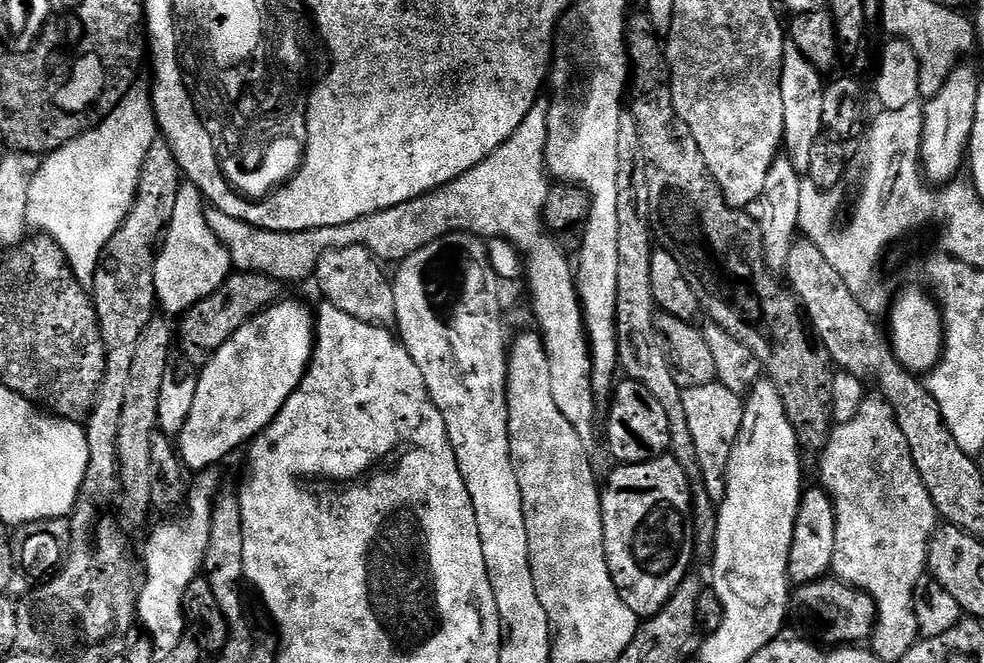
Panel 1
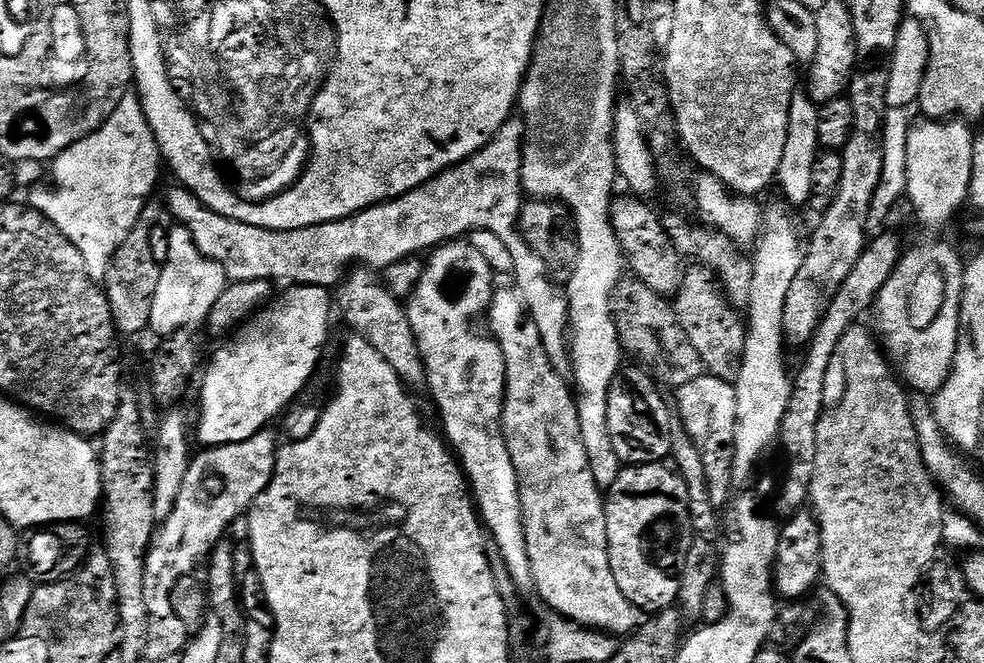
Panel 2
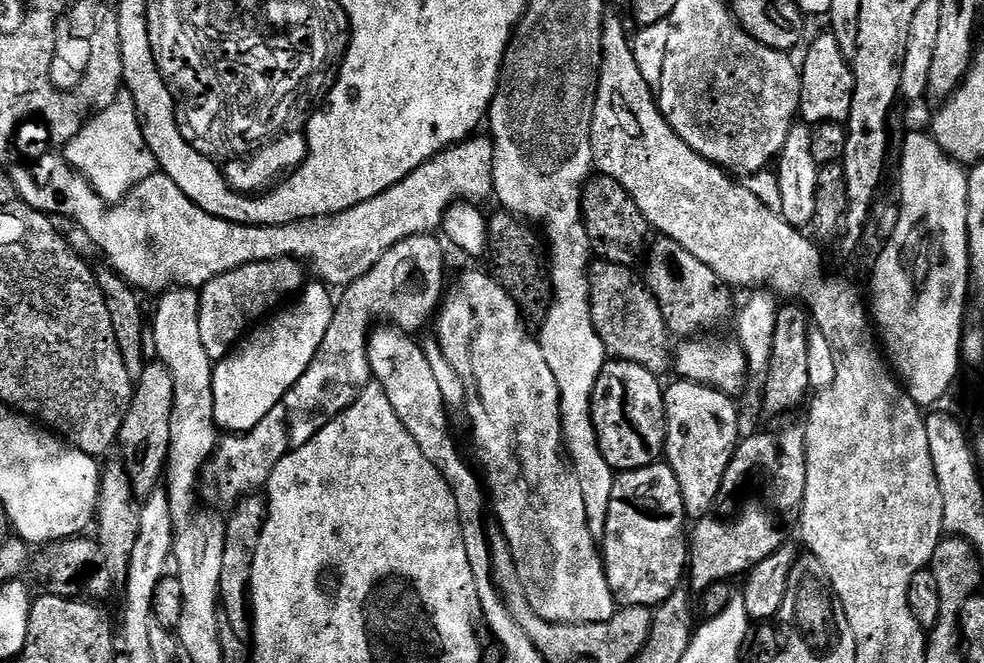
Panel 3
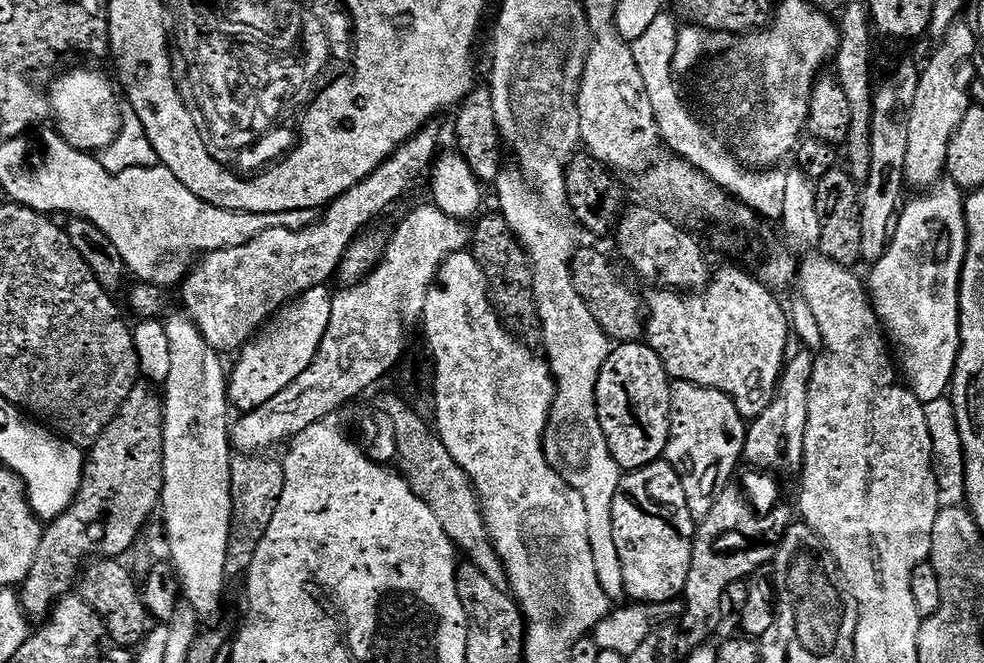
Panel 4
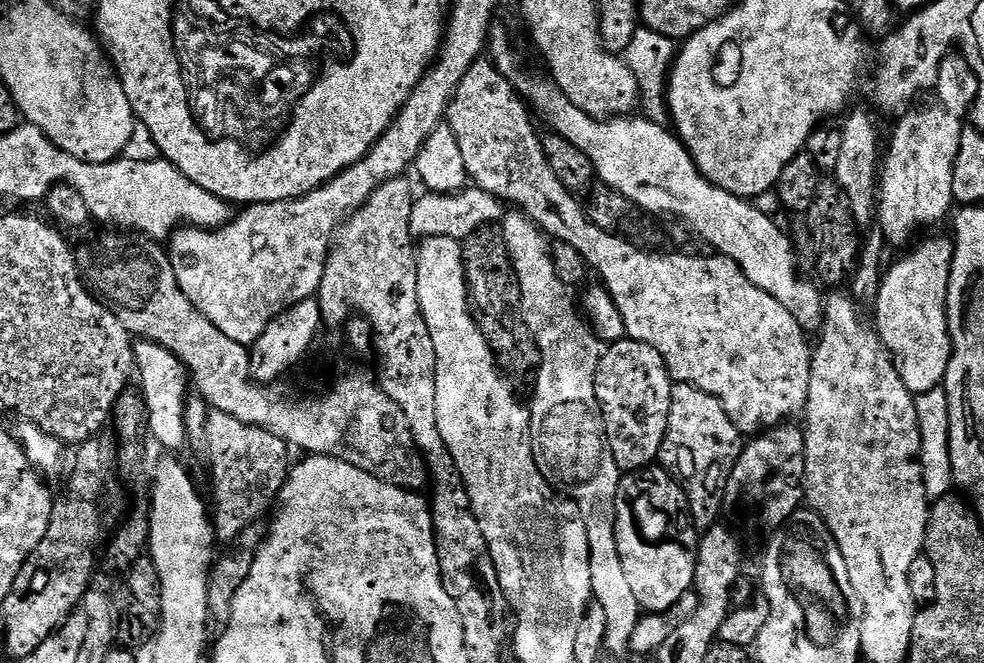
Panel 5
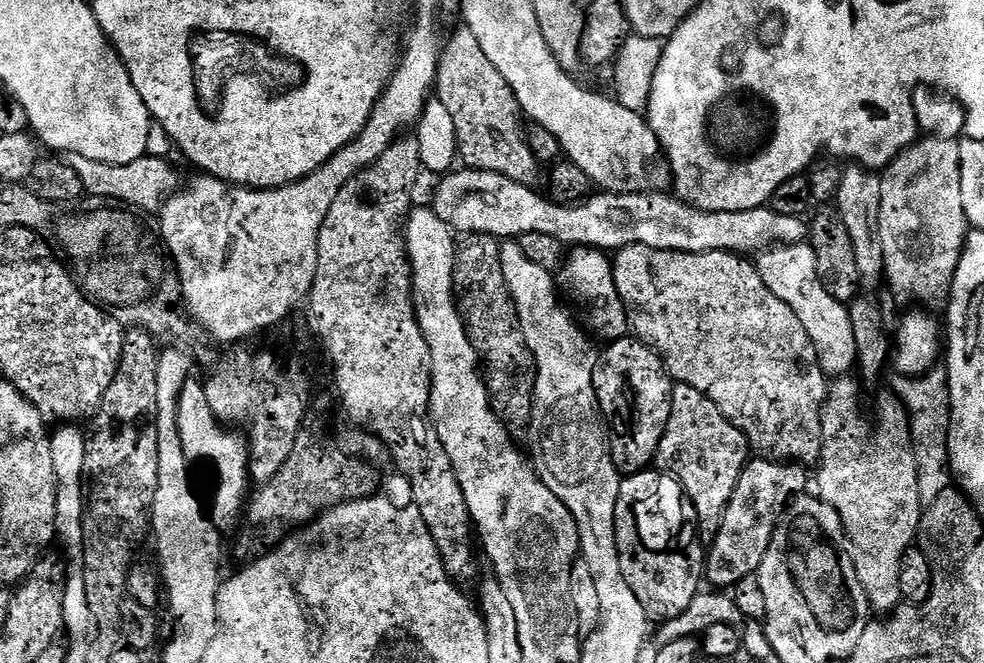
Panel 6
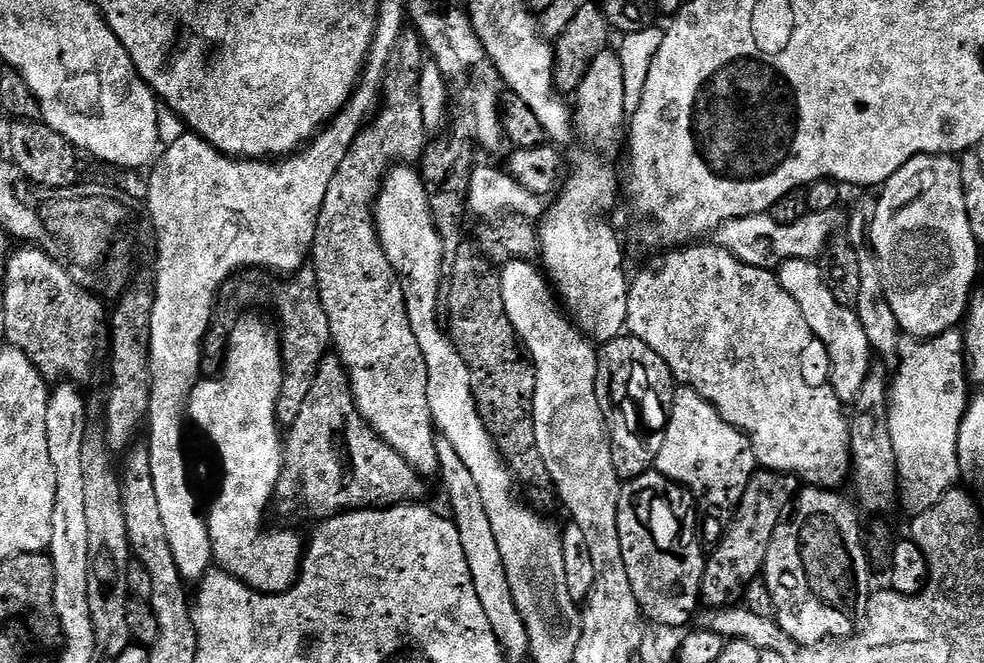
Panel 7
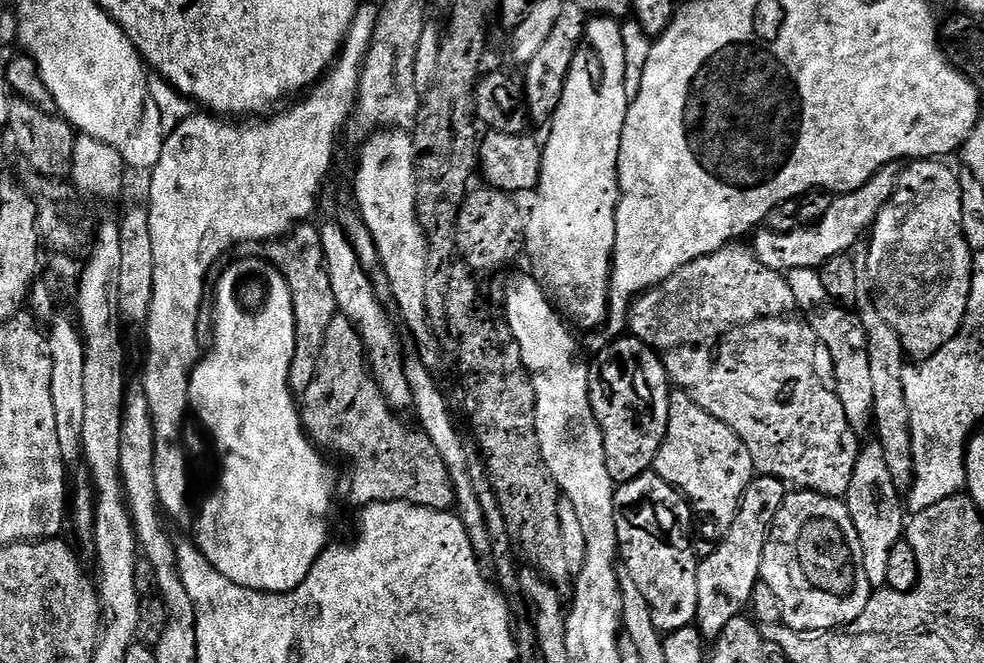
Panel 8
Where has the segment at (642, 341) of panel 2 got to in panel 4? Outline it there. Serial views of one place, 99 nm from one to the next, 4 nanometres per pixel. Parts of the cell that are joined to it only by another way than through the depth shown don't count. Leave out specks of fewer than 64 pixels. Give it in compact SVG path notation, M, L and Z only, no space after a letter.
M577 247L572 253L572 281L586 306L594 314L594 322L608 335L609 341L631 344L646 332L646 304L626 281L608 256L596 248Z

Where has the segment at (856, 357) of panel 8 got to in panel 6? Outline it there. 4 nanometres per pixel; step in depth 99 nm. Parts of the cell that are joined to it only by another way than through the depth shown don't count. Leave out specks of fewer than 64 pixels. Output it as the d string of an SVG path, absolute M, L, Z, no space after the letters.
M811 243L778 244L766 248L759 253L755 265L770 294L782 298L782 302L786 302L786 306L798 314L798 322L806 326L806 334L814 346L825 376L839 378L849 375L857 367L854 326L850 326L847 307L839 304L826 290L826 286L822 286L822 278L818 274L818 258Z

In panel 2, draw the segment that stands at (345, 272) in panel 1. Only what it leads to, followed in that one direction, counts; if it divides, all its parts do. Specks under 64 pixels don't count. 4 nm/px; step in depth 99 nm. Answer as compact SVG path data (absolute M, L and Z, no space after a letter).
M363 266L353 267L343 277L342 283L338 288L338 291L340 291L340 300L338 296L339 311L340 308L344 311L344 320L352 327L351 331L357 336L366 338L370 342L370 346L374 346L374 350L378 350L378 354L382 354L382 358L386 358L386 362L400 375L400 379L405 384L409 386L415 386L415 384L423 385L426 380L424 360L420 356L418 342L414 338L414 330L408 321L405 305L389 292L387 283L381 277L379 280L376 276L379 275L375 271Z

